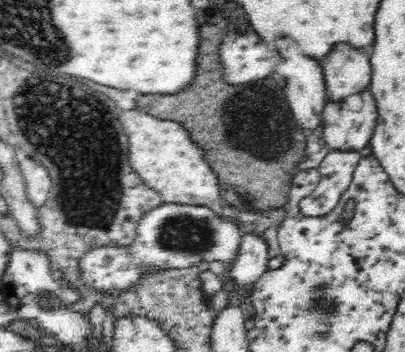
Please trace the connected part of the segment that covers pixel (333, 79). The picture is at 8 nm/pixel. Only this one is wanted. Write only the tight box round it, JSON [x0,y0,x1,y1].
[321,41,370,98]

